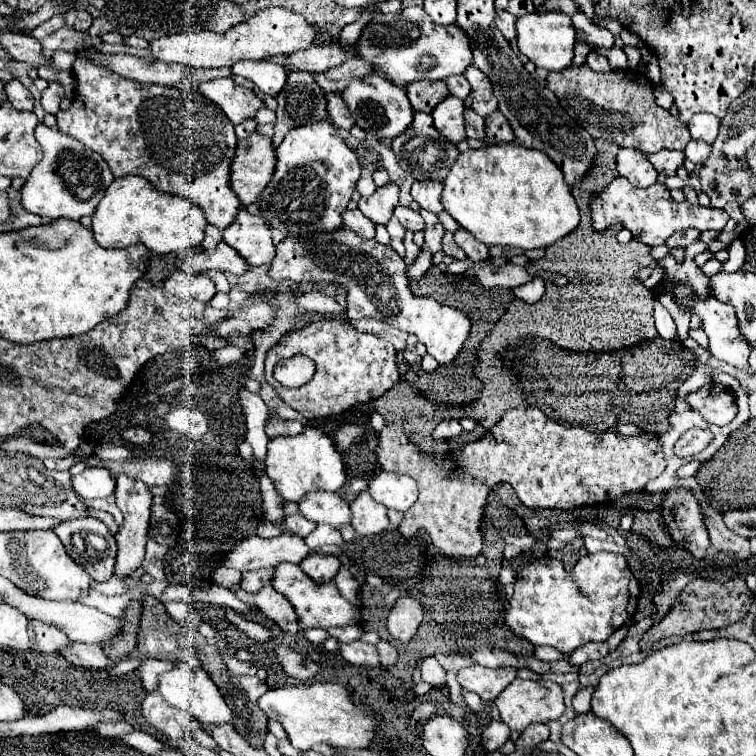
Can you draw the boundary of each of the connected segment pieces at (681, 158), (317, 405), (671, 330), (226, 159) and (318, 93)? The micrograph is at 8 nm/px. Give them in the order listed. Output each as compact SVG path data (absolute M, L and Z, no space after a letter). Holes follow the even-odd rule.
M661 150L657 154L645 154L645 158L655 166L659 174L665 174L665 176L677 174L679 166L685 164L685 154L677 150Z
M321 320L309 324L303 330L287 332L281 342L273 346L271 352L267 352L265 380L275 388L285 404L295 408L307 420L313 420L317 416L339 414L355 404L363 404L383 396L393 384L399 382L399 372L395 366L395 348L391 342L375 334L363 334L349 322ZM297 354L311 358L317 364L317 372L309 384L287 390L273 378L273 366L277 360L285 360Z
M655 302L655 326L657 326L657 332L661 338L665 338L665 340L677 338L677 326L675 326L671 314L659 302Z
M77 54L73 74L77 80L73 104L67 110L57 112L57 128L63 134L95 150L109 164L115 178L127 174L145 176L157 190L179 194L197 204L205 212L207 222L221 230L235 220L241 206L239 198L235 198L235 192L231 190L231 162L235 158L237 136L235 126L227 122L227 116L223 114L223 110L219 110L219 106L203 98L199 92L185 92L173 86L159 84L143 86L139 82L131 82L129 78L119 78L119 74L111 74L111 70L91 62L91 58L83 54ZM201 116L203 122L195 130L195 118Z
M289 72L287 84L277 94L277 102L273 146L283 142L287 130L327 118L327 96L311 72Z

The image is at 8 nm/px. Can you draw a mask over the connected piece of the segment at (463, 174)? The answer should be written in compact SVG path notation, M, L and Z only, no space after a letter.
M515 142L491 144L459 154L443 184L443 208L459 222L461 228L469 230L479 242L485 242L489 246L499 244L523 250L545 248L579 226L579 210L575 198L571 196L571 188L565 184L559 166L555 166L555 162L551 162L551 158L547 158L543 152L523 148Z

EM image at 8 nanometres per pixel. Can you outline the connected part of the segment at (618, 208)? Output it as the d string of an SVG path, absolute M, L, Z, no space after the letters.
M617 176L605 192L591 202L593 210L593 226L595 230L605 230L617 222L621 222L627 230L633 232L633 238L647 246L661 246L667 242L667 238L677 232L677 230L687 230L687 228L697 228L701 232L705 230L723 230L729 216L725 210L719 208L703 208L703 206L691 206L689 202L677 204L673 202L669 190L665 184L653 184L649 188L637 188L627 182L627 178Z

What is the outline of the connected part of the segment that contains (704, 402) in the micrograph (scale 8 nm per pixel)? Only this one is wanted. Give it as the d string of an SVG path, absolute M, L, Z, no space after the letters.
M711 384L687 396L687 404L701 412L701 416L717 426L729 424L737 414L735 398L721 386Z

